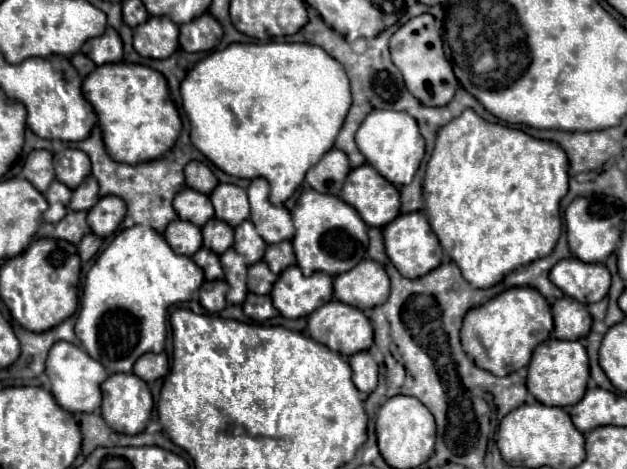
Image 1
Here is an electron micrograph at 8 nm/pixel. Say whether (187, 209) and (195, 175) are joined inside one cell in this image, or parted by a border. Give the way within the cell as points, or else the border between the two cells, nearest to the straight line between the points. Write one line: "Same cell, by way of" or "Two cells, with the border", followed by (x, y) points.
Two cells, with the border (185, 186), (188, 186), (190, 189), (195, 189), (197, 192), (204, 193), (204, 195), (209, 195)

